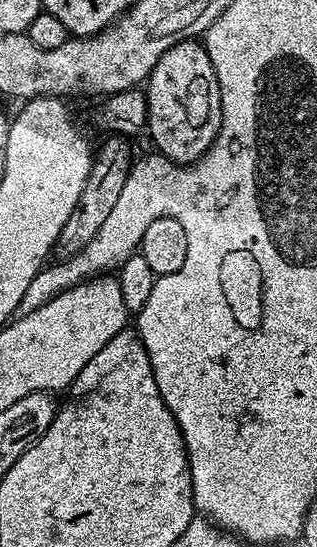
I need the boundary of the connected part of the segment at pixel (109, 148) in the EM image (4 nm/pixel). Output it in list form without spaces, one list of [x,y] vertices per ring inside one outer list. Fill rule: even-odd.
[[[109,135],[109,139],[101,148],[95,149],[92,157],[92,169],[86,178],[86,186],[80,195],[80,204],[70,214],[66,226],[62,226],[62,234],[58,234],[54,256],[57,261],[68,260],[76,256],[84,246],[98,233],[102,222],[112,218],[114,205],[118,202],[118,194],[122,194],[122,186],[130,174],[134,163],[132,148],[127,139],[121,135]]]

